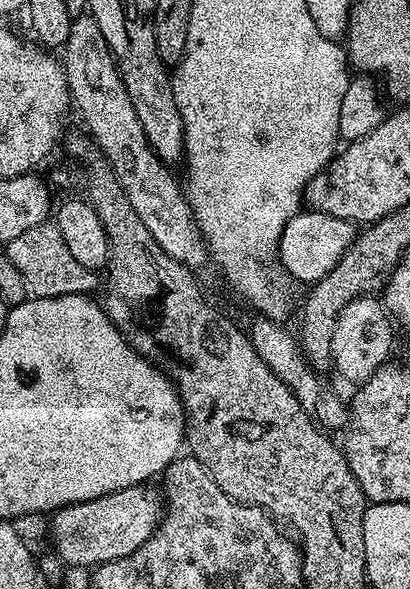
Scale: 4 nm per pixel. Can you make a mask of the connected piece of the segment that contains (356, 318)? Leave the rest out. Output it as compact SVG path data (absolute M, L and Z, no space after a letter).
M375 296L359 297L346 307L342 307L342 315L338 315L338 323L334 327L332 340L332 365L348 381L363 383L368 381L389 360L388 352L392 349L392 325L383 300Z

